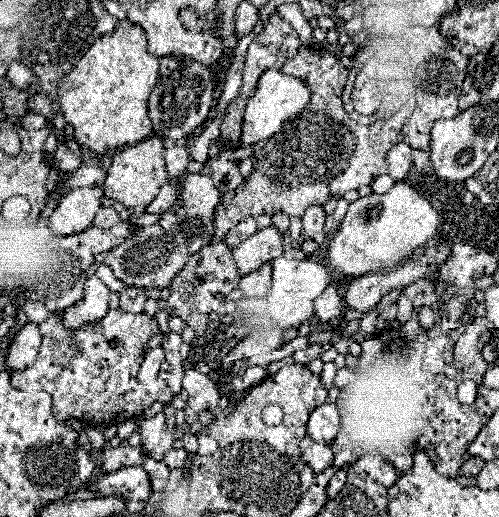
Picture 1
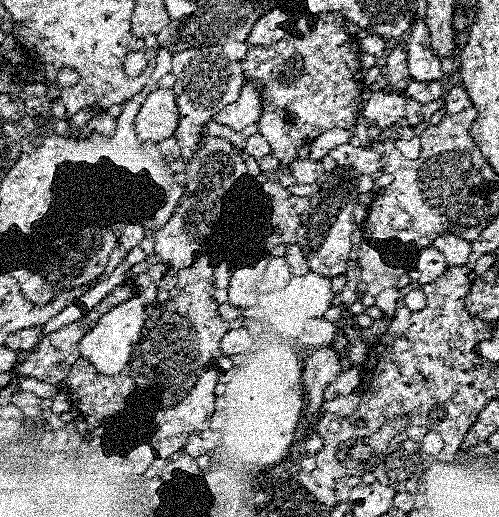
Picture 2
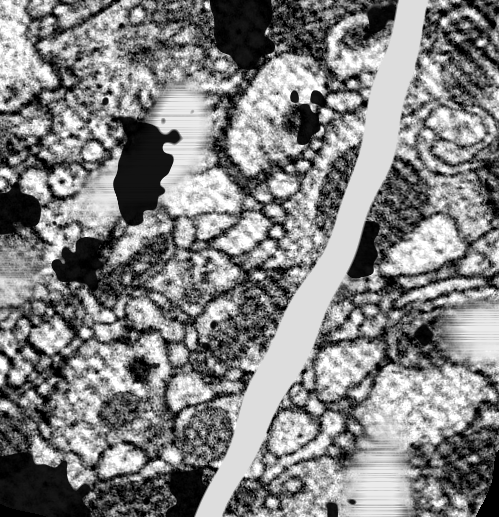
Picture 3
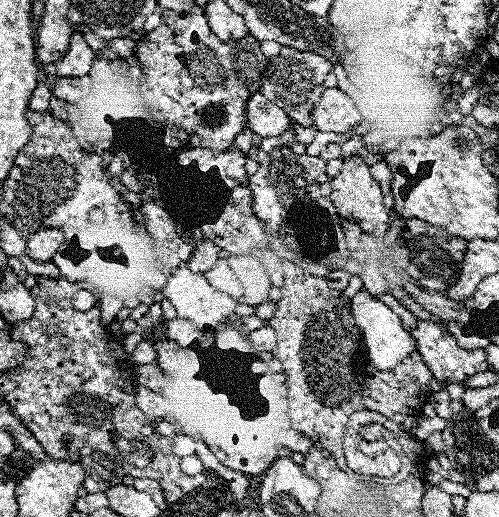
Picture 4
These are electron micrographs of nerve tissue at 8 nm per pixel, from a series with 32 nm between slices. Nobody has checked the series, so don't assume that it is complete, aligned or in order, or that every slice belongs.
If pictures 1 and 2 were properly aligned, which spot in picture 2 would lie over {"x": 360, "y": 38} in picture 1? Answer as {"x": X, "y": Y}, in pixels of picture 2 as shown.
{"x": 74, "y": 443}

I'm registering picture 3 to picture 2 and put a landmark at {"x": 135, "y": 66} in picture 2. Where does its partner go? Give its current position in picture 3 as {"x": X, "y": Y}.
{"x": 295, "y": 484}

